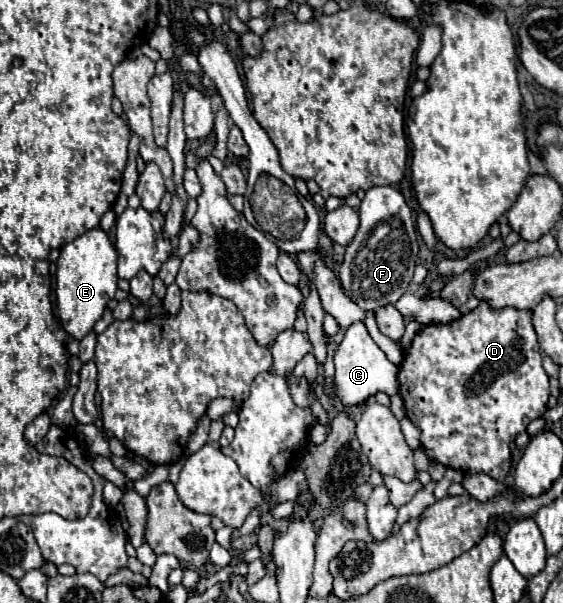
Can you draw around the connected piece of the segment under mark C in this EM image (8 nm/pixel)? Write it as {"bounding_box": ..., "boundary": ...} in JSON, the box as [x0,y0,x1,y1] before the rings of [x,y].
{"bounding_box":[334,322,398,408],"boundary":[[[356,322],[344,332],[344,340],[340,342],[334,354],[334,366],[336,366],[336,394],[348,408],[364,404],[378,390],[384,390],[388,396],[398,394],[398,366],[394,366],[386,358],[386,354],[376,346],[364,322]]]}

